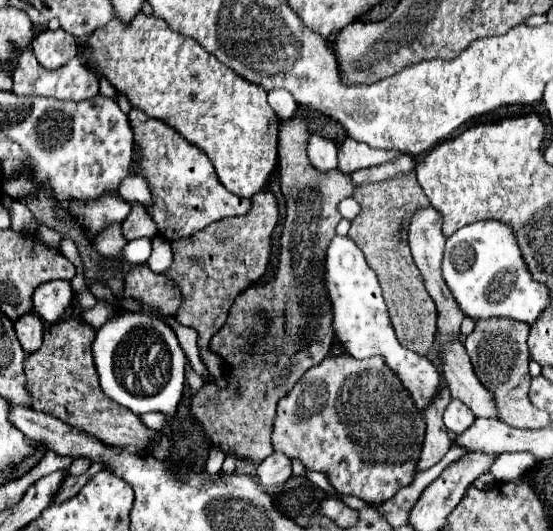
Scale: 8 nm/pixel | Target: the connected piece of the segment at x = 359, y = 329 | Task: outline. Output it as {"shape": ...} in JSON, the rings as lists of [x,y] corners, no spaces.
{"shape":[[[335,236],[329,242],[327,248],[327,262],[325,262],[327,274],[327,290],[333,304],[333,330],[339,342],[343,344],[345,352],[353,358],[369,358],[375,354],[381,354],[385,362],[397,372],[403,386],[409,390],[411,398],[423,412],[427,402],[431,402],[431,396],[435,396],[439,386],[439,374],[437,368],[427,360],[419,358],[415,352],[405,350],[391,326],[389,313],[378,278],[367,266],[363,252],[355,242],[351,242],[347,236]]]}

